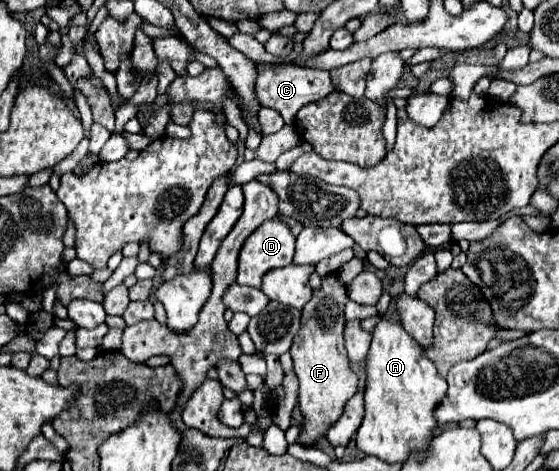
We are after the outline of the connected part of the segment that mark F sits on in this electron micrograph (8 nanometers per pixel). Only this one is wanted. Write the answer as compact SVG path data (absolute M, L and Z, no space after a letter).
M337 275L323 277L323 289L315 291L313 299L305 305L303 327L291 345L293 367L299 377L297 403L303 415L303 429L299 433L299 443L307 447L315 445L321 437L325 437L327 429L343 415L345 403L357 391L357 375L349 367L349 357L343 345L345 299L347 291L337 279Z

